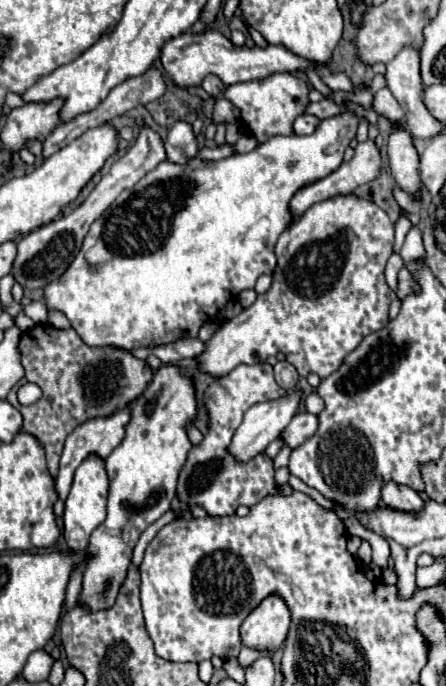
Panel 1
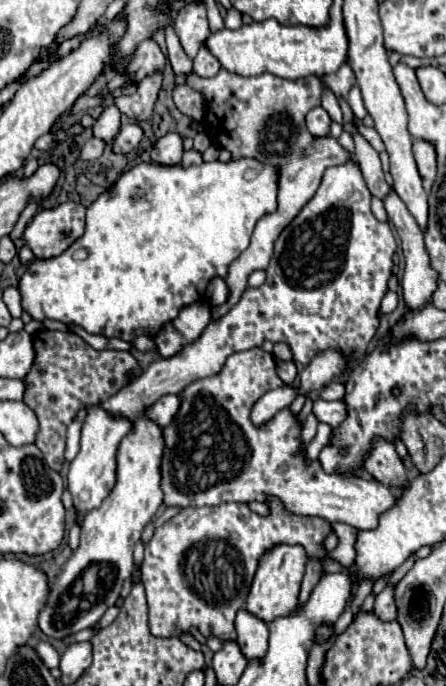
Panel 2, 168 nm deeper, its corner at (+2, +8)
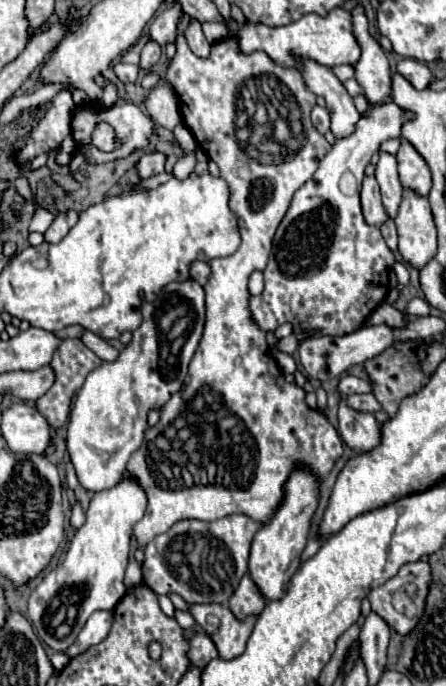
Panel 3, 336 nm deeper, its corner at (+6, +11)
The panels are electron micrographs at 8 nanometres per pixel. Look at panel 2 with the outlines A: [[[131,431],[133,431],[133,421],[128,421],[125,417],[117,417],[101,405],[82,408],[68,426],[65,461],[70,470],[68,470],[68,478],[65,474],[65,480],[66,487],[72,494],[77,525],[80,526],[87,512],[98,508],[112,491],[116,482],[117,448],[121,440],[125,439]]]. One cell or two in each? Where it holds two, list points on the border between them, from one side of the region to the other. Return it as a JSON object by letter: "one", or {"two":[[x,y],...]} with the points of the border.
{"A":{"two":[[87,407],[86,414],[82,419],[77,453],[67,464]]}}

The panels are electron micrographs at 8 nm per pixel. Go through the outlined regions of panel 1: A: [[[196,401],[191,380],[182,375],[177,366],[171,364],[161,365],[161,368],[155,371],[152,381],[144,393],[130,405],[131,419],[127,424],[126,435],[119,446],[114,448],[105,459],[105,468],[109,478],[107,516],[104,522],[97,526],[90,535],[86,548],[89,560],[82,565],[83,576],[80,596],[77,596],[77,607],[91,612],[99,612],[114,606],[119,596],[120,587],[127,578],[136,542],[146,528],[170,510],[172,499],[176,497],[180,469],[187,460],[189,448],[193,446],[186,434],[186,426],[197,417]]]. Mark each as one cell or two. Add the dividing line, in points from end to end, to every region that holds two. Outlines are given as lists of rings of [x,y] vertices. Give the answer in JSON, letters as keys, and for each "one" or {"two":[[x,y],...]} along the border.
{"A":"one"}

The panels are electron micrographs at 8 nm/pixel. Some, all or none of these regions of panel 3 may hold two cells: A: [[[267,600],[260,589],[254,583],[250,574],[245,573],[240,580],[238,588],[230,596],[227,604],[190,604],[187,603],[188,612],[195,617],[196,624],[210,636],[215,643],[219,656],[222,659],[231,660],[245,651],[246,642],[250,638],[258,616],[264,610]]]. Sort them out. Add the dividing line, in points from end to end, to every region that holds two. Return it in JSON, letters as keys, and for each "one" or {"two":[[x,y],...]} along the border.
{"A":{"two":[[228,604],[231,612],[237,618],[242,618],[252,613],[258,614]]}}

